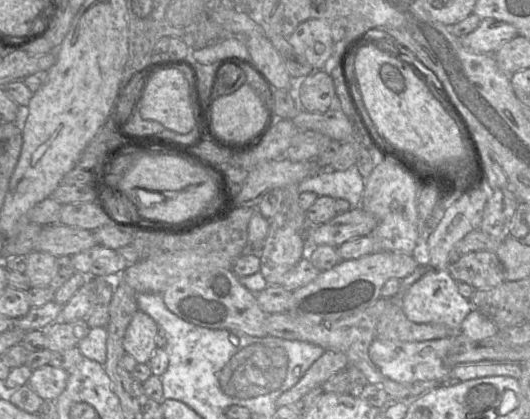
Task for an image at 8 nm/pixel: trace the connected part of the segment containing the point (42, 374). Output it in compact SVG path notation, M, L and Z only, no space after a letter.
M45 365L32 372L28 385L43 400L55 400L65 390L68 377L68 371Z

